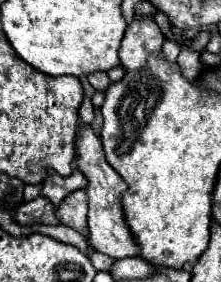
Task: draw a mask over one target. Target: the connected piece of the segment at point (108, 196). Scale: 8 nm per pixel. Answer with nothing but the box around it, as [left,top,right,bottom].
[74,124,138,258]

